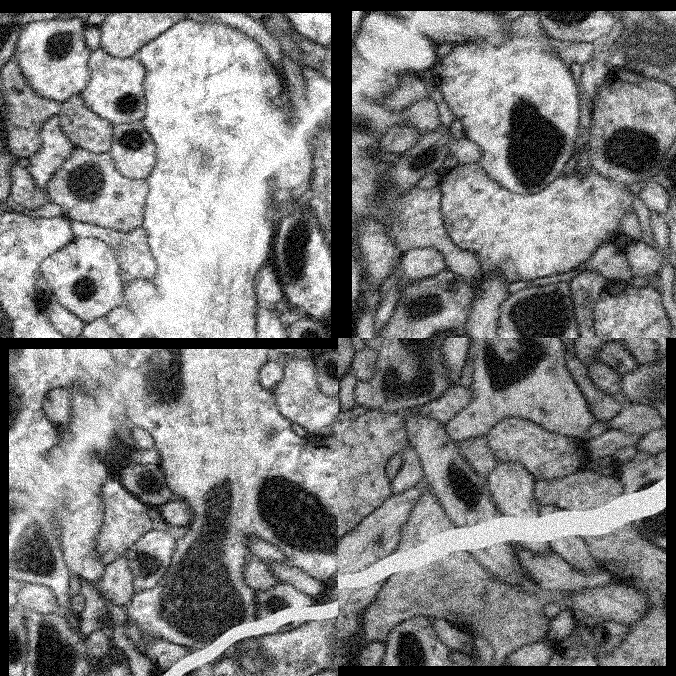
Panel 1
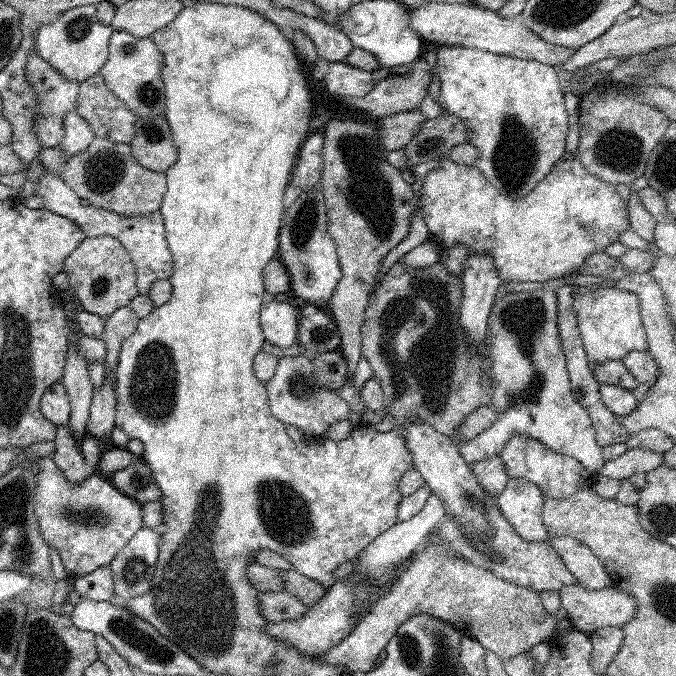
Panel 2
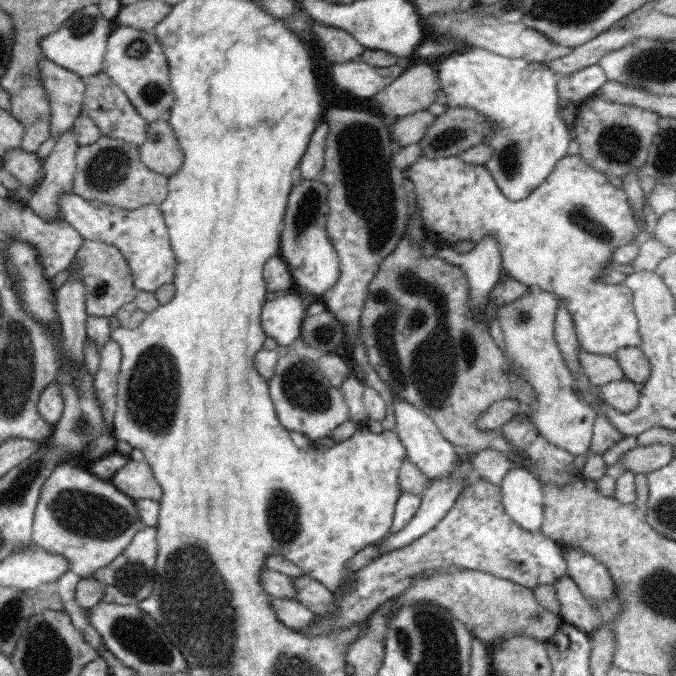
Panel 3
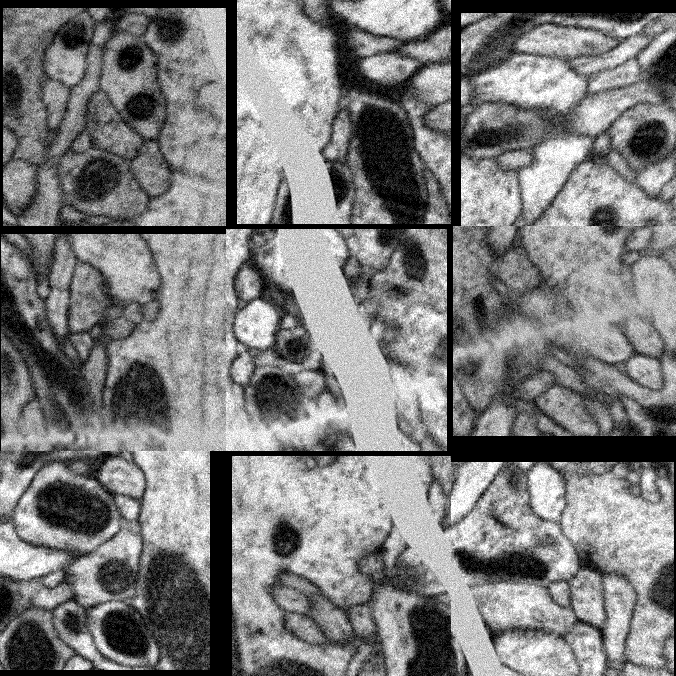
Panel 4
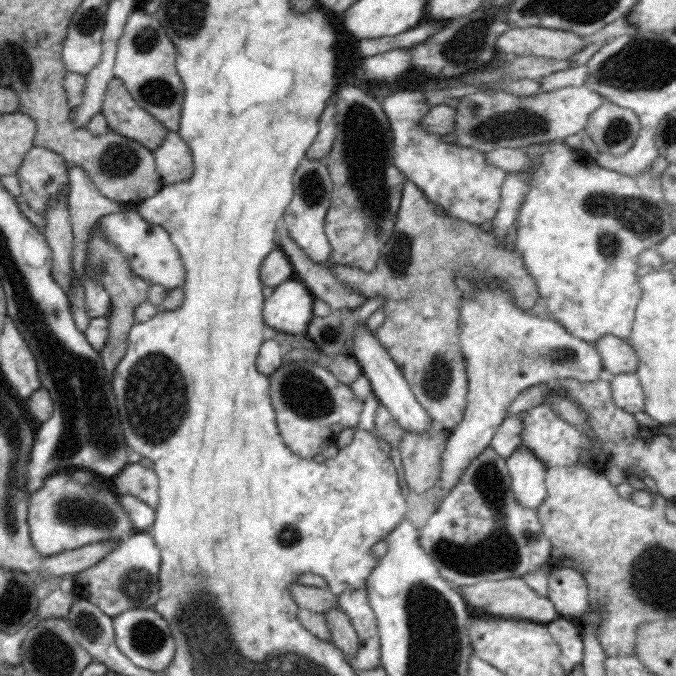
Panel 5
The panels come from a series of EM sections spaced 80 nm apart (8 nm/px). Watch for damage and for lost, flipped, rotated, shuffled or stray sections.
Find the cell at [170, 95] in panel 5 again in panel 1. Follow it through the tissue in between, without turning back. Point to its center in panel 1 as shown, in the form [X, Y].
[116, 93]

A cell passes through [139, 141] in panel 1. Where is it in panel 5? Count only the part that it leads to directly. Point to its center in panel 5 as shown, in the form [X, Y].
[174, 160]

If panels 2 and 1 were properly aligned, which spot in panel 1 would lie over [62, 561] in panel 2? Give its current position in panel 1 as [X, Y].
[71, 561]

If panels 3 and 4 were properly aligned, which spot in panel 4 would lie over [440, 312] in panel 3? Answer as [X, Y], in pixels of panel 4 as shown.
[457, 288]

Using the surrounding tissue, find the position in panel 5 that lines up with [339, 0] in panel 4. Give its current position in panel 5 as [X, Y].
[325, 5]

